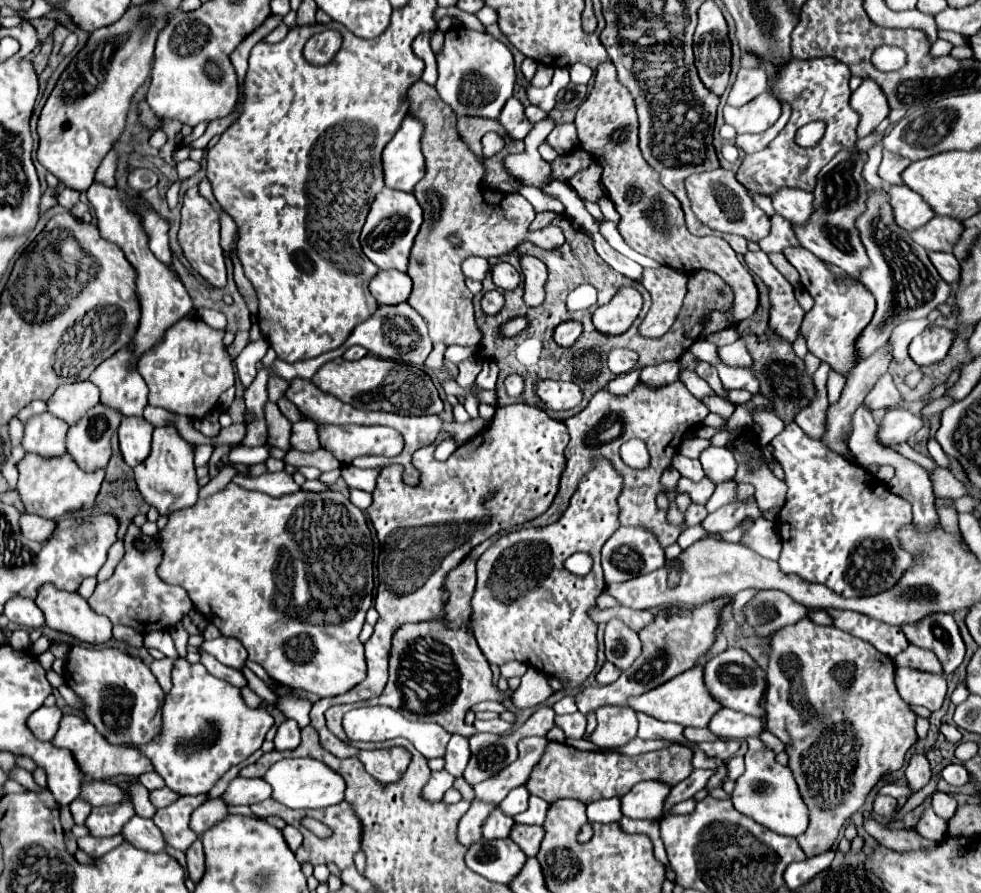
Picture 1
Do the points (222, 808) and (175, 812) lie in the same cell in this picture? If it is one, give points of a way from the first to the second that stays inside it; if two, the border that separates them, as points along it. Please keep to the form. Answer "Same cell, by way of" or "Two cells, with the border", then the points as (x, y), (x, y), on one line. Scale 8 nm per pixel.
Two cells, with the border (199, 836), (196, 835), (195, 831), (192, 831), (192, 828), (189, 826), (189, 820), (191, 819), (191, 814), (202, 803), (209, 800)

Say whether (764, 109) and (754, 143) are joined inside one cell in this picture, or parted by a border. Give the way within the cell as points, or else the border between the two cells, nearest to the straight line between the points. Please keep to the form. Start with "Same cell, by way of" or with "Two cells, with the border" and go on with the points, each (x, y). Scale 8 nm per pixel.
Two cells, with the border (738, 135), (763, 133), (764, 131), (767, 131), (769, 128), (772, 128), (776, 124), (776, 121), (780, 118), (781, 104)

